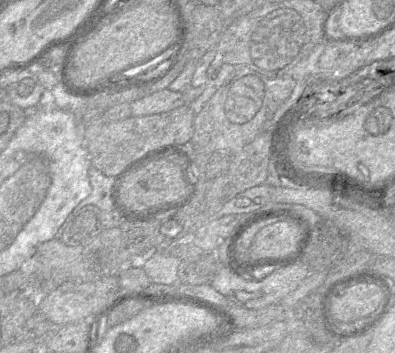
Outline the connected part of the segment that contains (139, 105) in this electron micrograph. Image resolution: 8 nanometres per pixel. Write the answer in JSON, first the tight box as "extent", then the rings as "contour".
{"extent":[131,89,185,116],"contour":[[[162,89],[131,103],[132,116],[144,116],[168,112],[185,105],[185,96],[181,92]]]}

